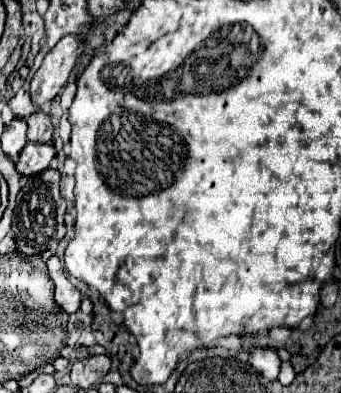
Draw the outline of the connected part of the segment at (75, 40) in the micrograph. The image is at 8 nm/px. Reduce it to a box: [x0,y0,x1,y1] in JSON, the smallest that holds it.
[31,36,83,108]

